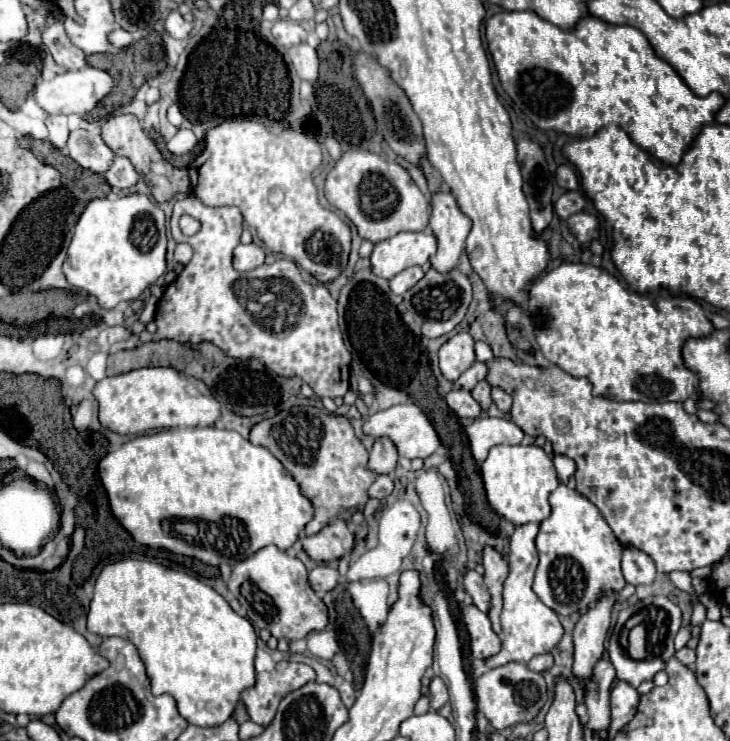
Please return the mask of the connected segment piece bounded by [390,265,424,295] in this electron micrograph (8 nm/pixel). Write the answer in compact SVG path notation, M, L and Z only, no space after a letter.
M408 267L408 269L404 269L402 273L398 273L392 281L390 281L390 289L394 291L394 293L398 293L398 295L402 295L404 291L408 291L410 287L414 287L420 279L424 277L424 271L422 271L422 267Z

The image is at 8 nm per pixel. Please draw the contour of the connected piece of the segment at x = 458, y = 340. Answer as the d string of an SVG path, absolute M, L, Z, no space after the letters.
M466 331L456 333L440 347L438 357L440 357L440 369L444 377L456 381L476 361L472 335Z

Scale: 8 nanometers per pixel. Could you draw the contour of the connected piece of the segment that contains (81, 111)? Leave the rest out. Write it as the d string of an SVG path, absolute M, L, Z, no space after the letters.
M86 65L84 69L78 71L66 71L62 75L56 75L52 81L38 81L32 97L40 103L40 107L46 113L52 115L66 115L66 121L72 122L72 114L86 116L106 95L110 95L116 89L116 81L110 77L108 71L96 69Z

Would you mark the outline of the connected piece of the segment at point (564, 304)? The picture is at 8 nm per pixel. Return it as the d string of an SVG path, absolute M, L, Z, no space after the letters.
M562 263L558 269L544 273L532 285L528 313L534 315L536 307L550 319L548 331L534 331L540 353L572 377L586 377L592 383L596 395L614 401L684 403L696 393L698 375L684 365L682 347L688 339L710 337L714 325L694 299L668 296L657 300L656 304L648 296L622 287L622 283L612 273L600 267Z

